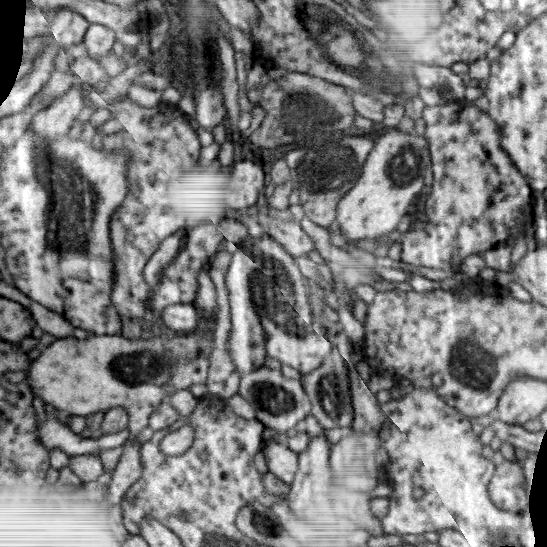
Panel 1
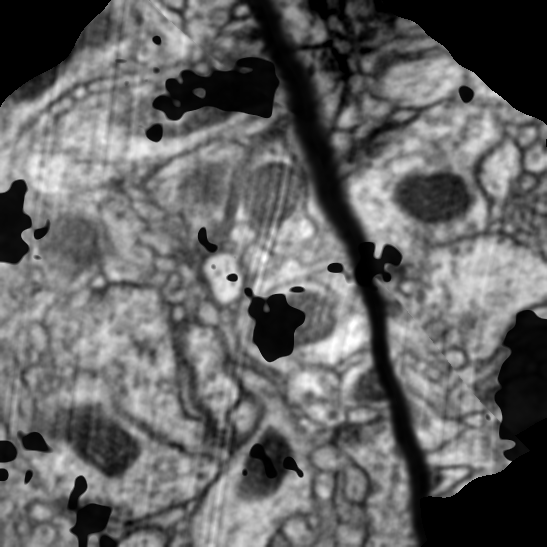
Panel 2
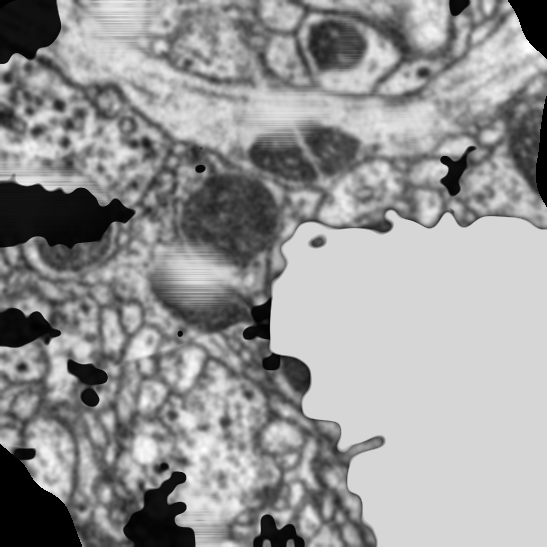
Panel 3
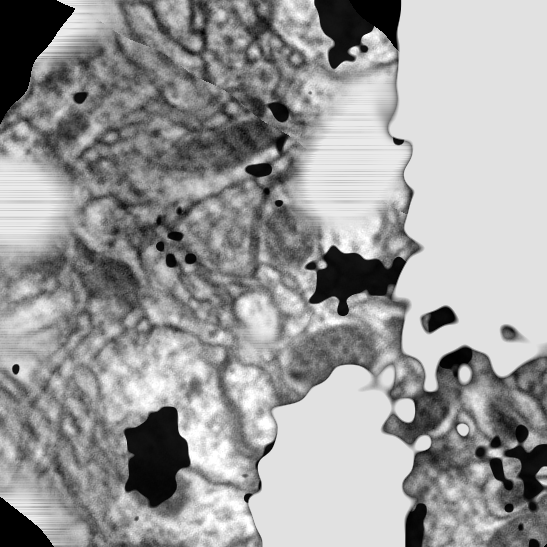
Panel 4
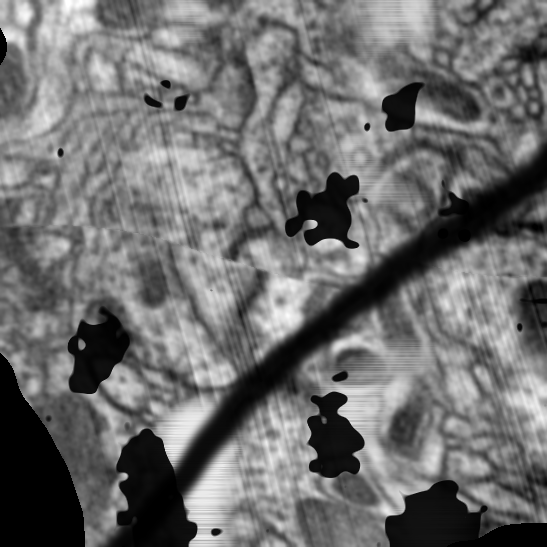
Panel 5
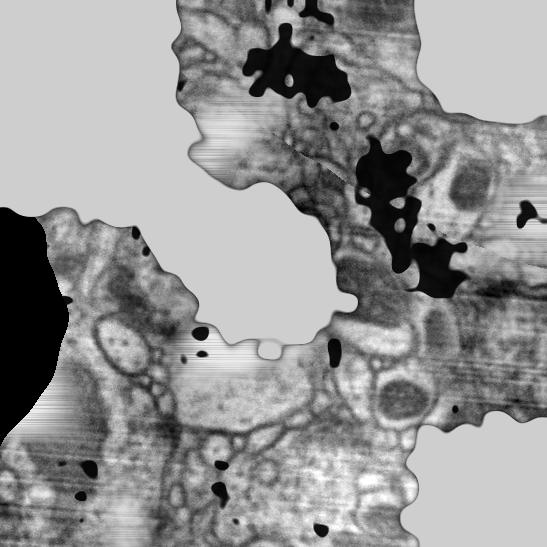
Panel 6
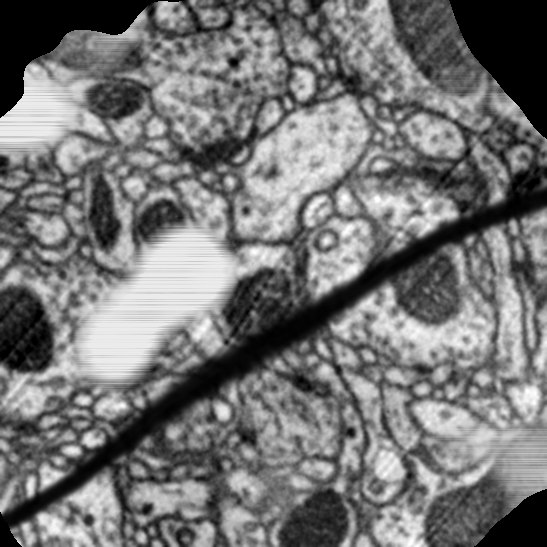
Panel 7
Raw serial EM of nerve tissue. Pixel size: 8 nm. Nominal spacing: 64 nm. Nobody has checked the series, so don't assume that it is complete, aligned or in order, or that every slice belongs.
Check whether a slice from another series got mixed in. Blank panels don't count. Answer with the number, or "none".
3

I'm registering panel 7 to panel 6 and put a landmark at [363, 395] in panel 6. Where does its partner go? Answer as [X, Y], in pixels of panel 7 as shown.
[199, 205]

